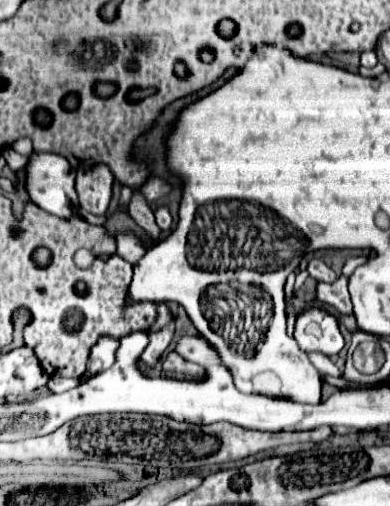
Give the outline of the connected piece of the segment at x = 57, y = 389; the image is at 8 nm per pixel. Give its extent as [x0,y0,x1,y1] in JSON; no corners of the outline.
[47,375,73,393]

